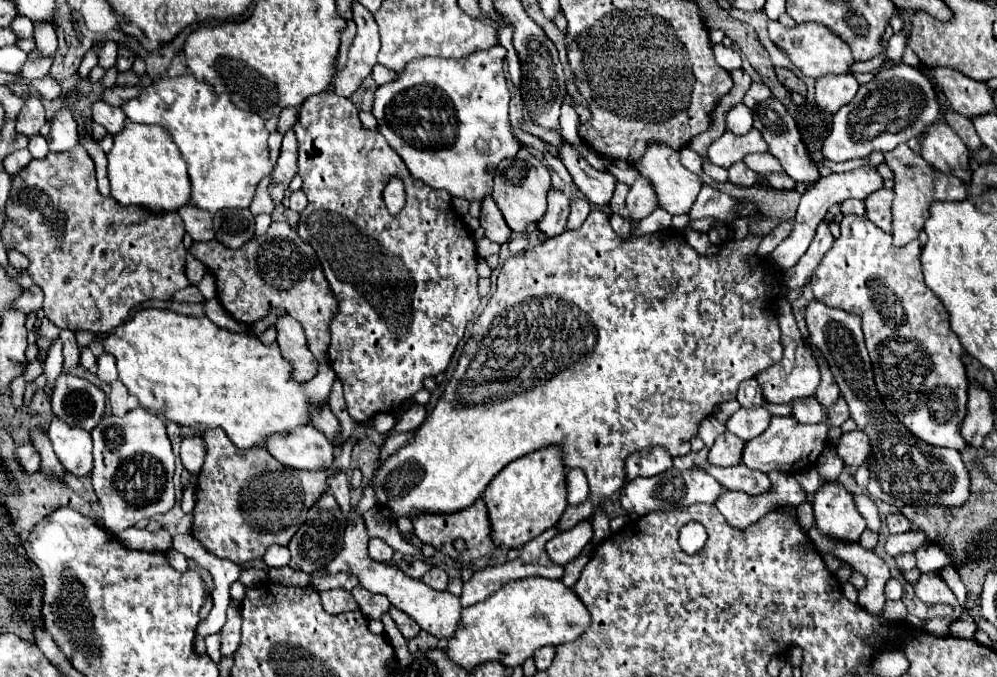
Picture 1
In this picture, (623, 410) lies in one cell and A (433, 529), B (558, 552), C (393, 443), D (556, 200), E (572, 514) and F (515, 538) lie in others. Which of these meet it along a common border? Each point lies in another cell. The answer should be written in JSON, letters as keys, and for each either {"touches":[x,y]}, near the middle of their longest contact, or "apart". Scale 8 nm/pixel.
{"A":{"touches":[447,513]},"B":{"touches":[593,532]},"C":{"touches":[399,448]},"D":{"touches":[556,235]},"E":{"touches":[591,507]},"F":{"touches":[528,455]}}

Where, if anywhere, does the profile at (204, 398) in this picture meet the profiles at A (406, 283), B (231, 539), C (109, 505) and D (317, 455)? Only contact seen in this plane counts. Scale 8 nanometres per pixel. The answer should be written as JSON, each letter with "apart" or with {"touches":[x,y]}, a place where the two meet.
{"A":{"touches":[332,368]},"B":{"touches":[231,440]},"C":{"touches":[153,411]},"D":{"touches":[286,432]}}

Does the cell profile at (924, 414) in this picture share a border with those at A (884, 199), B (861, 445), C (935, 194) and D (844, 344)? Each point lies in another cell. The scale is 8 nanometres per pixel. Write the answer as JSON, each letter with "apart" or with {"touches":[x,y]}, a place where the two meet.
{"A":{"touches":[877,226]},"B":"apart","C":{"touches":[899,246]},"D":{"touches":[875,382]}}

